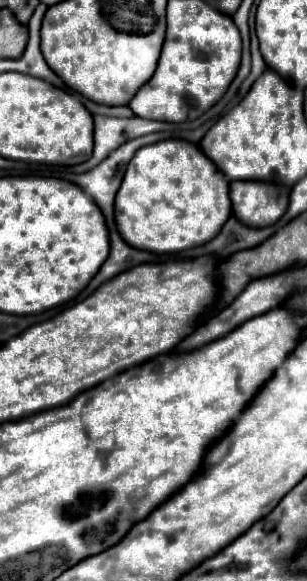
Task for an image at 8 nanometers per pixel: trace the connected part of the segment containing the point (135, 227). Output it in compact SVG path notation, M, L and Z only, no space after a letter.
M171 138L143 146L129 162L123 184L115 200L115 220L121 236L135 248L149 252L181 252L209 242L231 216L229 180L223 172L203 154L199 144Z

